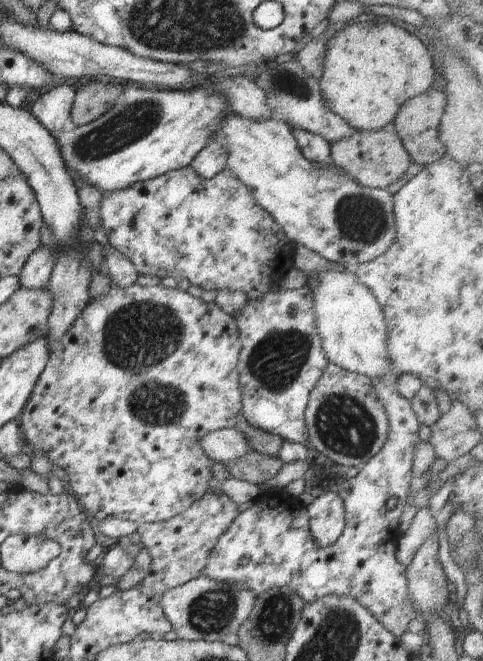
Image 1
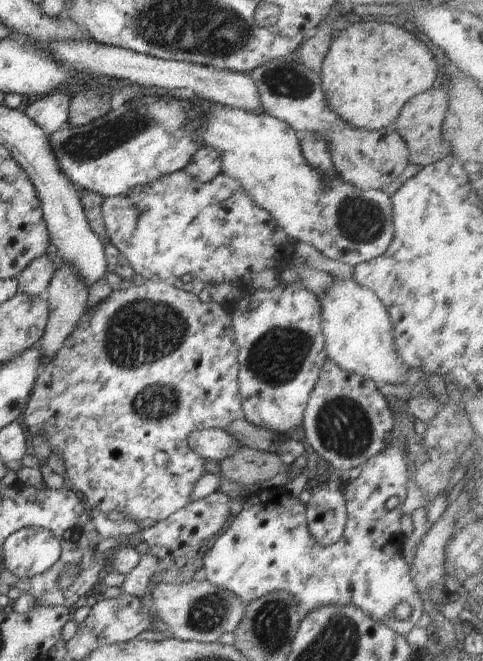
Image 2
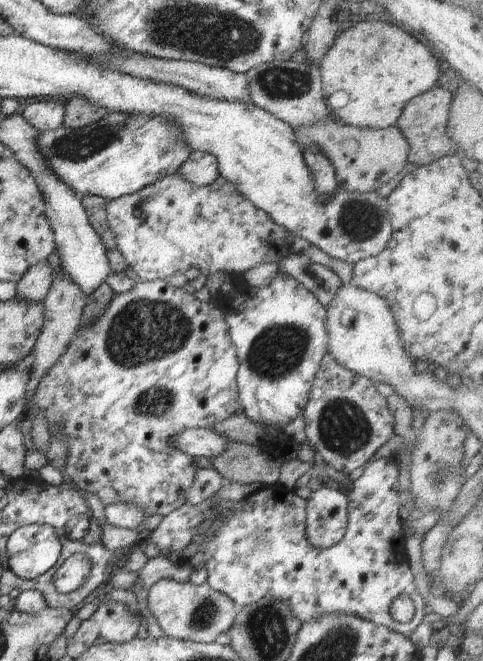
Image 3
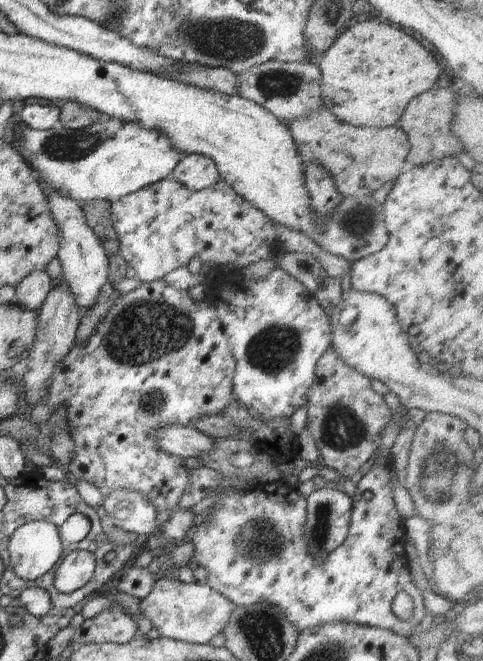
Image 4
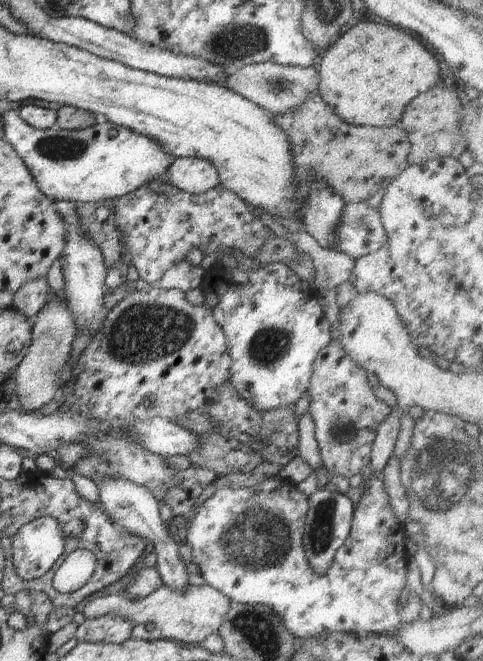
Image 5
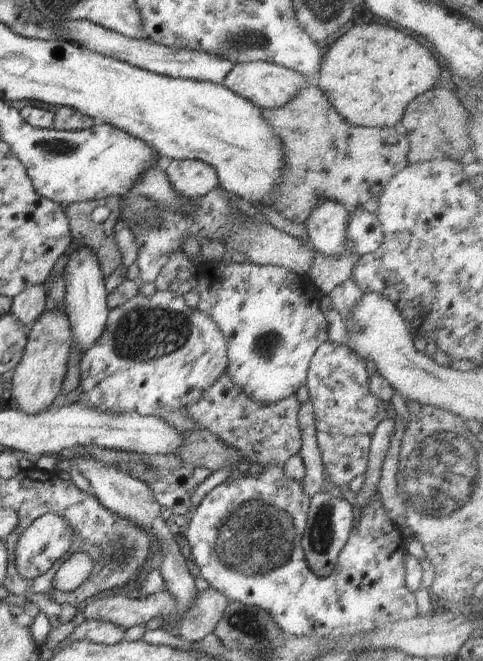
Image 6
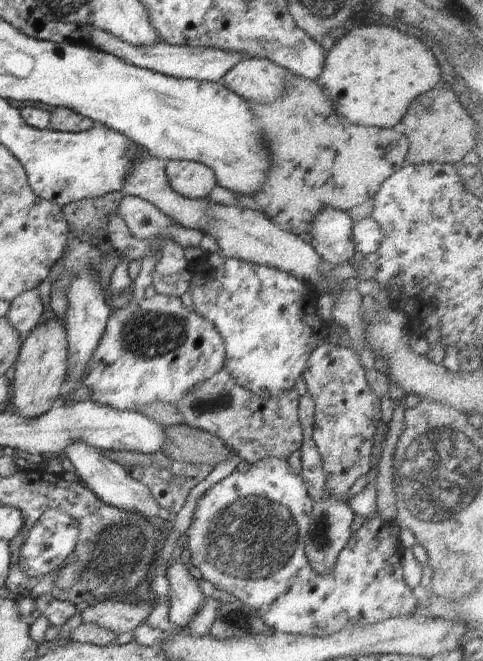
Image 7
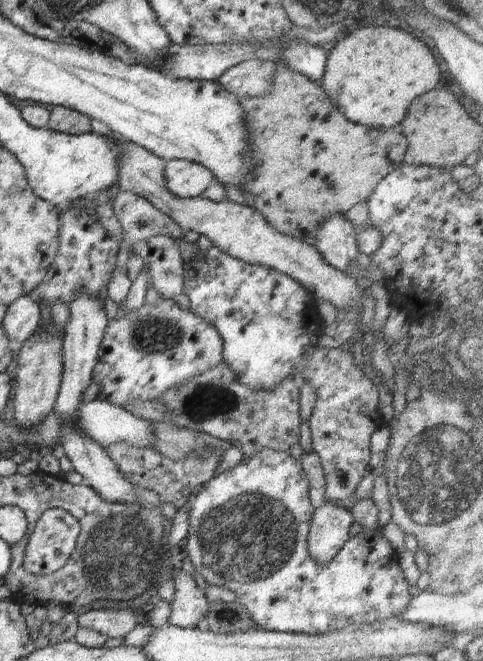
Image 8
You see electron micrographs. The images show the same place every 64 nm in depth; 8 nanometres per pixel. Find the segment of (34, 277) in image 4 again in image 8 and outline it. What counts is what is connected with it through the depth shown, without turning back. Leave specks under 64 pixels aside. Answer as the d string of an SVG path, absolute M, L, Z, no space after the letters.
M22 295L7 306L4 320L1 322L8 336L15 342L15 347L23 343L41 325L39 304L30 295Z

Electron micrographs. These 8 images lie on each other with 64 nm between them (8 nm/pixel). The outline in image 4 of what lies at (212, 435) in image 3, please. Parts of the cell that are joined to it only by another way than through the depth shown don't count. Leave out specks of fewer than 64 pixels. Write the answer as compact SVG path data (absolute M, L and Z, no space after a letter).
M166 425L156 432L155 439L160 450L183 458L200 457L215 449L214 438L196 427Z

